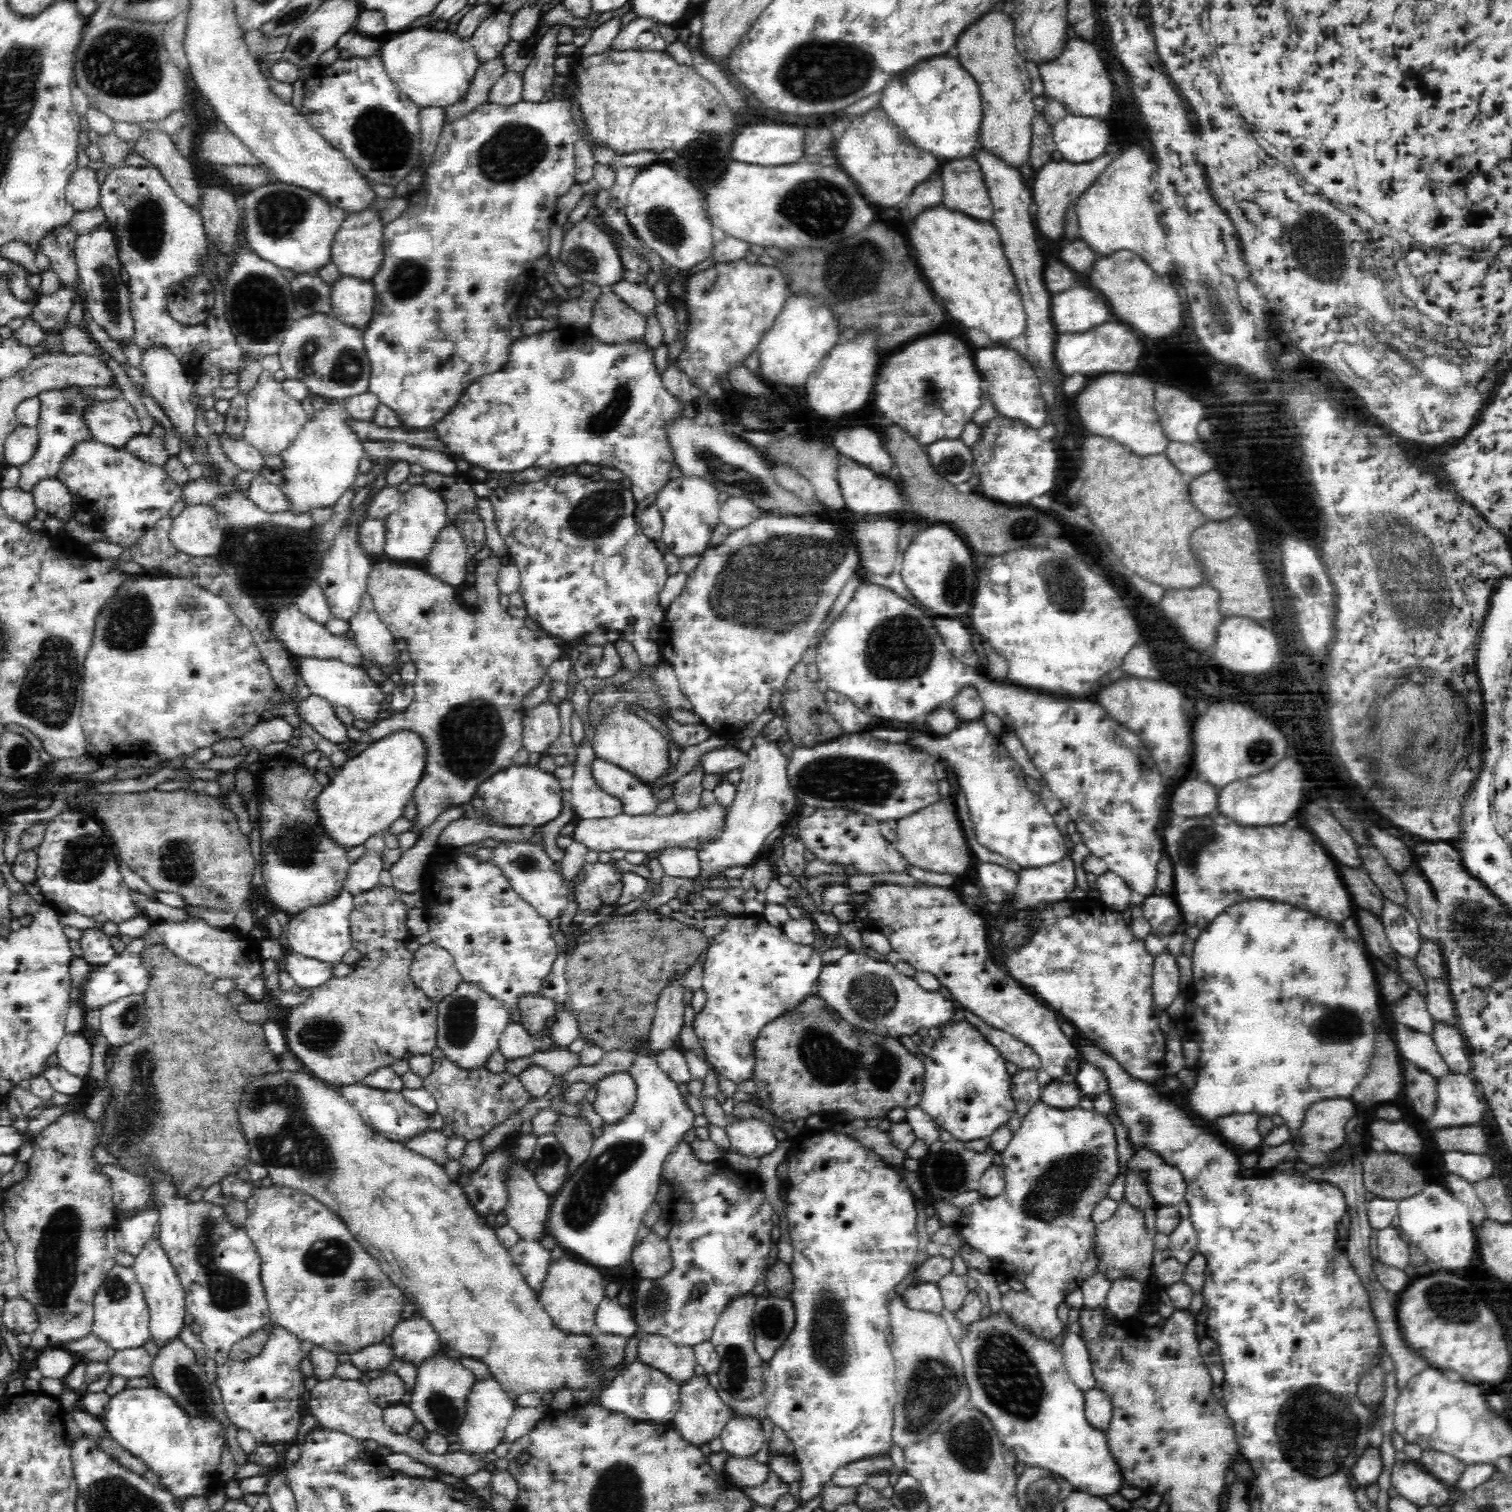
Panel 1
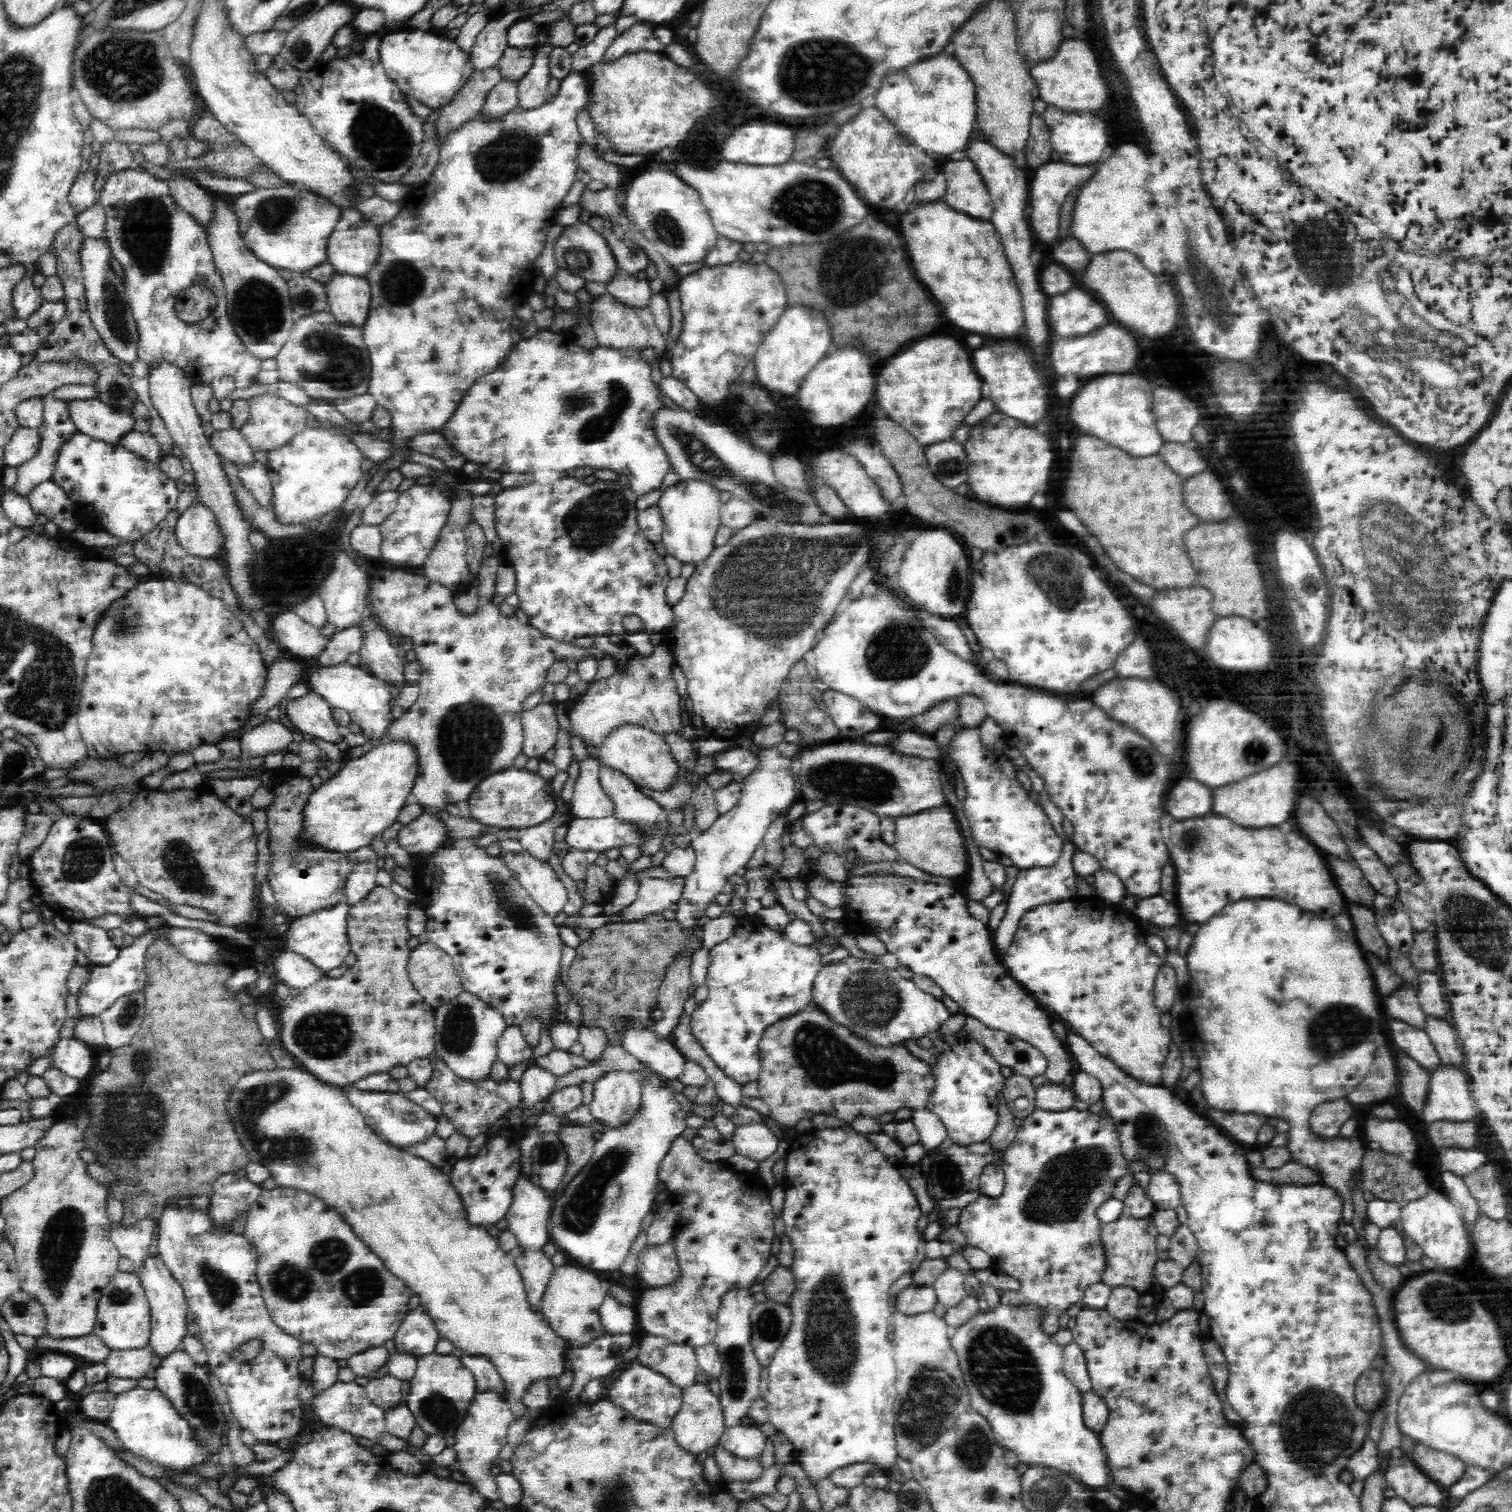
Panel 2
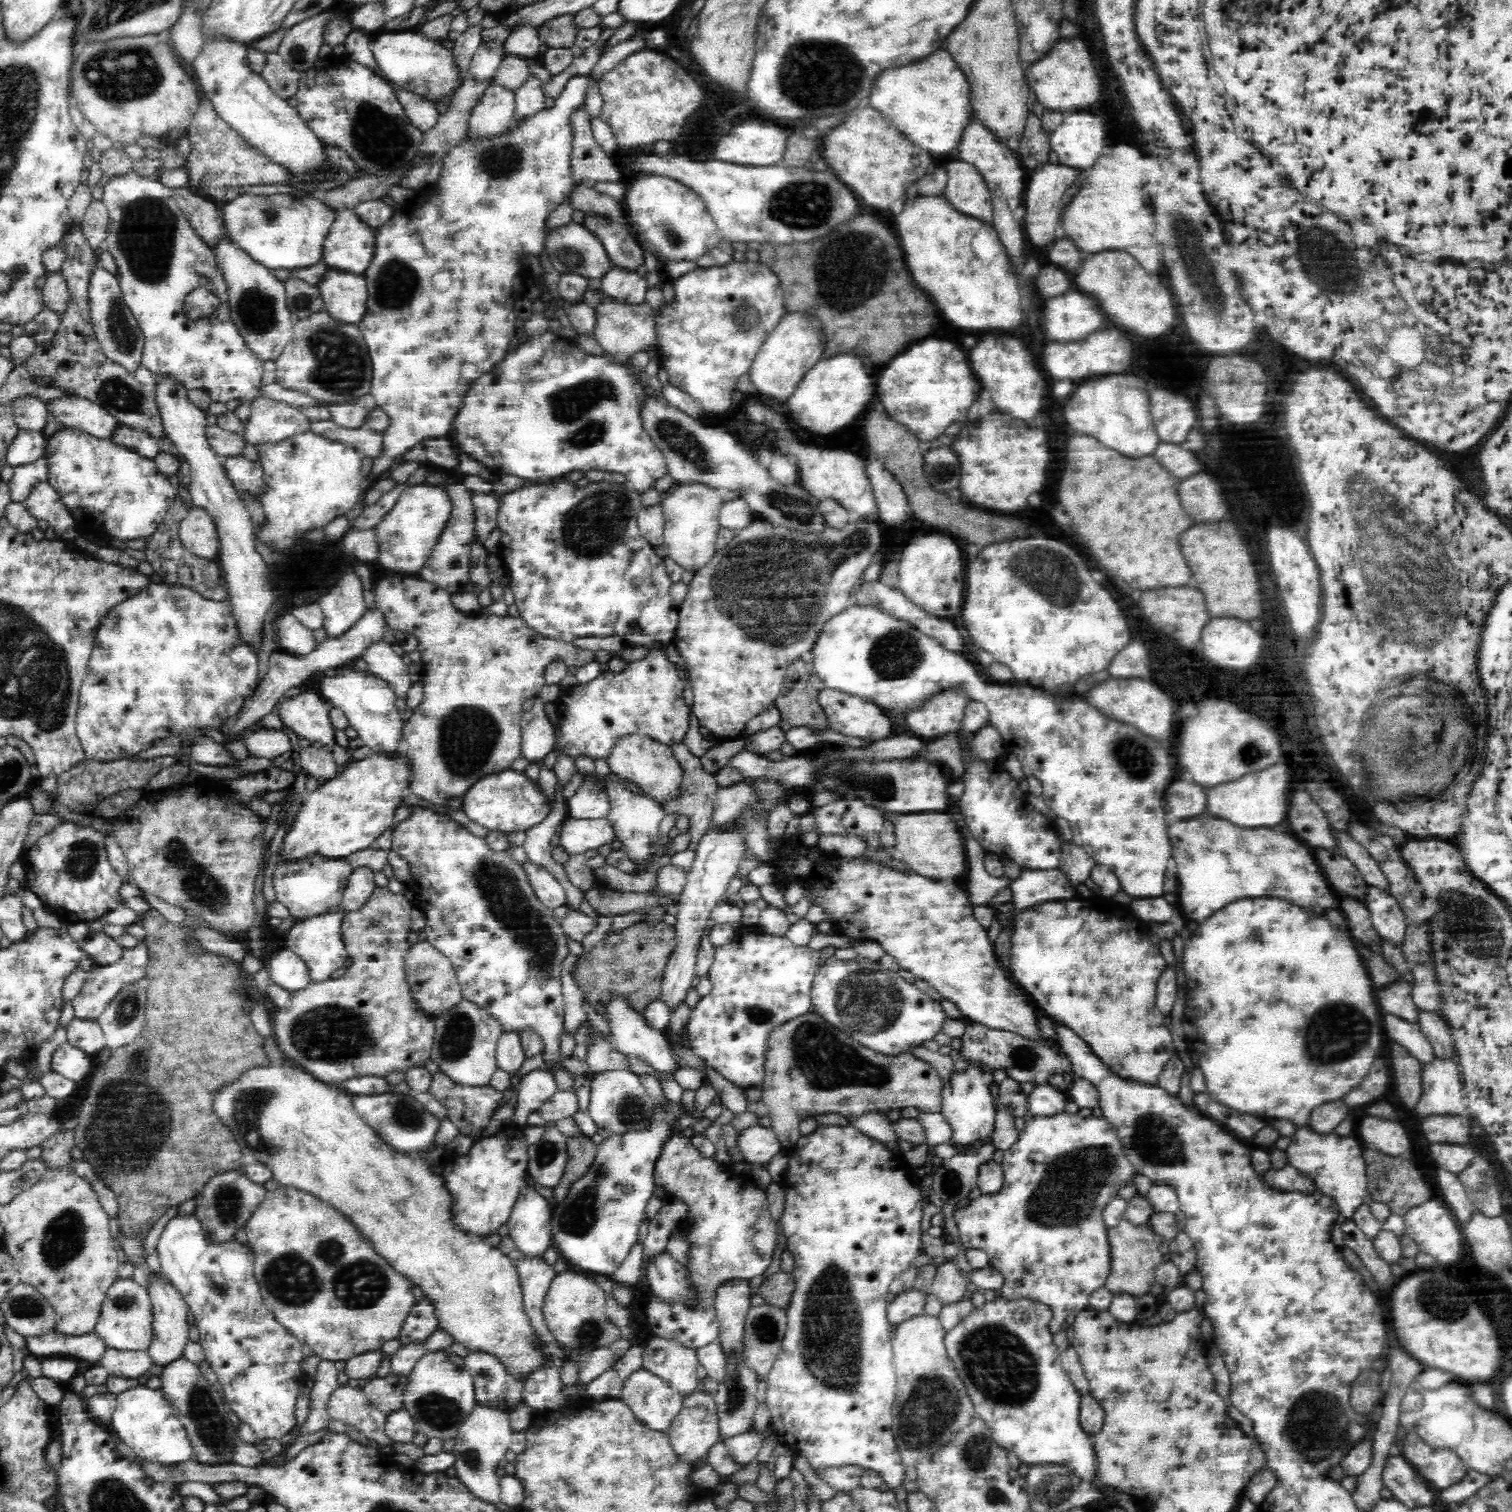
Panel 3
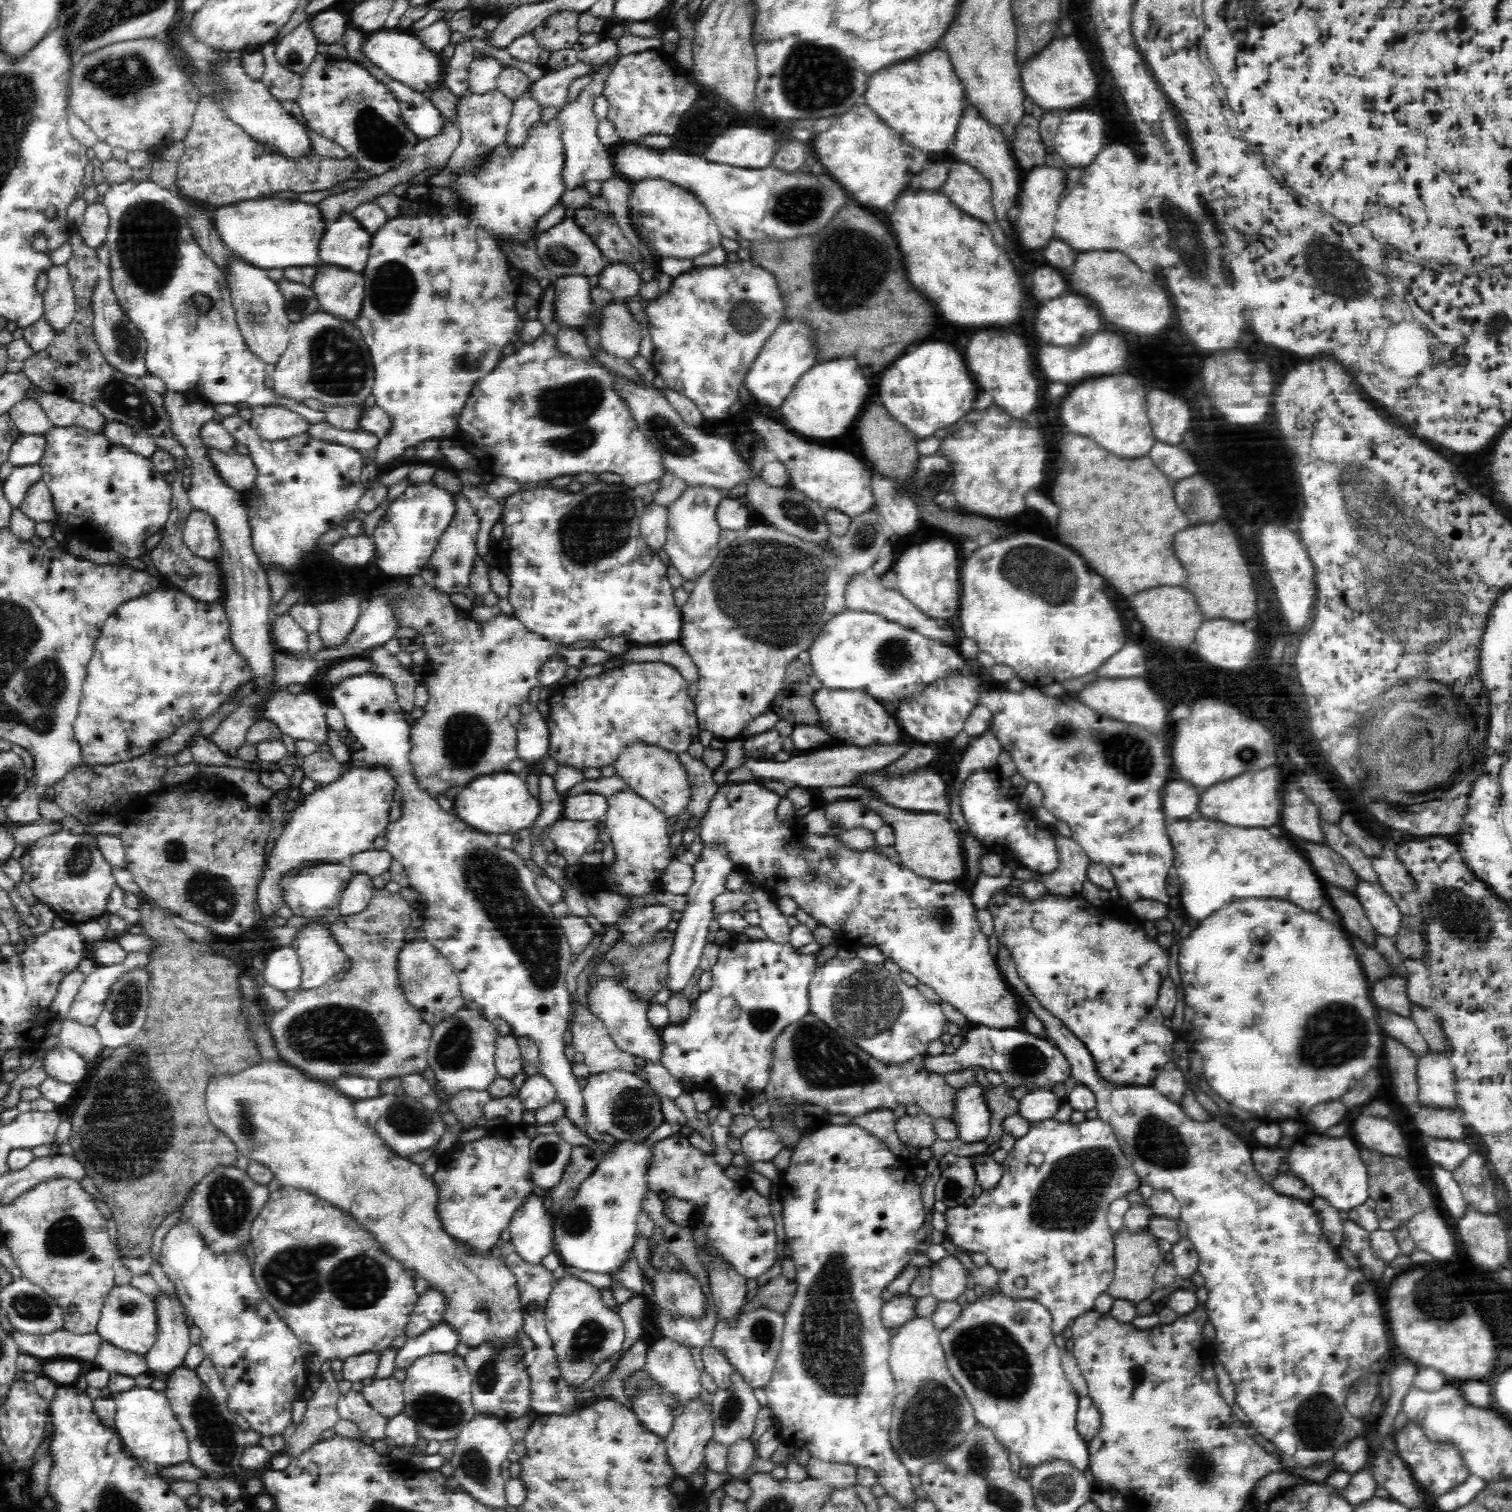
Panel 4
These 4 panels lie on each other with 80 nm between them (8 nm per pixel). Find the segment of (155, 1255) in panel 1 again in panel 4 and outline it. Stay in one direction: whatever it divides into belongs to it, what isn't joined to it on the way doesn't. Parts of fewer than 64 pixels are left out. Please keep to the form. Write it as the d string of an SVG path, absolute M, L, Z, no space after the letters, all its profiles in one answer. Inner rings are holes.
M167 1295L155 1298L157 1312L156 1344L145 1355L147 1372L169 1375L184 1366L190 1342L189 1327L186 1325L184 1305L179 1299Z

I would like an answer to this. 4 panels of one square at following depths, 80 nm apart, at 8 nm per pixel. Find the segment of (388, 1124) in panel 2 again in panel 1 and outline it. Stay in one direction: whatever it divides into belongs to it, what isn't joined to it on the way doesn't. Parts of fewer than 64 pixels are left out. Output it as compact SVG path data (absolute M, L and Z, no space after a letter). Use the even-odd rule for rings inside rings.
M362 1083L343 1086L341 1092L350 1104L358 1110L364 1124L373 1129L378 1135L406 1144L411 1138L426 1133L429 1128L429 1114L410 1104L401 1092L372 1089Z

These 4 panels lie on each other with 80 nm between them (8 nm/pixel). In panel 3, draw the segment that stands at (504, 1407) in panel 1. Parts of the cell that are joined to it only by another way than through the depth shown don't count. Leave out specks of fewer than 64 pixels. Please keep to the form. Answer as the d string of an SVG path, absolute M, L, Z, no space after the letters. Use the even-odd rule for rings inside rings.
M476 1406L469 1417L457 1430L456 1444L453 1448L454 1469L456 1478L464 1483L466 1489L476 1497L494 1505L501 1502L500 1479L496 1474L498 1464L505 1458L511 1449L512 1429L507 1411L493 1406Z

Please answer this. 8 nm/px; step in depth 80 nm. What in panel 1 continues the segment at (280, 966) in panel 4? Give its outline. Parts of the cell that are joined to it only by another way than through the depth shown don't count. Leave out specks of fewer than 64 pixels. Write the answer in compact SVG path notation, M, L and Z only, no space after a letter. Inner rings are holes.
M287 951L284 953L283 971L290 976L300 989L307 989L325 984L332 976L332 965L304 955Z

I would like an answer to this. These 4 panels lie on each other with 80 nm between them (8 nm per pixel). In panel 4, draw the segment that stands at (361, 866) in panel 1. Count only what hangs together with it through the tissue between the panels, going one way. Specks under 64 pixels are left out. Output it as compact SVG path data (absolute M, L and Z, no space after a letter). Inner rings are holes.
M366 874L352 876L348 886L342 892L339 916L348 917L366 910L375 890L371 878Z

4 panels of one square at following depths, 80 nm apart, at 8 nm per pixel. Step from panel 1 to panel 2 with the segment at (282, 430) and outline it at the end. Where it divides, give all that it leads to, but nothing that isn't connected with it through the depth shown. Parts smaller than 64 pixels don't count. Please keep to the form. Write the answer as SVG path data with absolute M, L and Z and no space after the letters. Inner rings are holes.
M264 394L249 399L249 418L239 432L252 451L272 451L287 445L296 434L306 430L309 417L305 408L293 406L272 394Z

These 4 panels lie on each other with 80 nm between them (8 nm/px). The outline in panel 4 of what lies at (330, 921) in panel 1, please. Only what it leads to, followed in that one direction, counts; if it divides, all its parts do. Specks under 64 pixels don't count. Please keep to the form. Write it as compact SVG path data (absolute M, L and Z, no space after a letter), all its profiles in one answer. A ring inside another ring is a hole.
M310 924L310 926L302 927L292 941L292 947L296 949L299 961L302 967L301 984L298 992L306 990L316 990L332 982L335 974L338 974L344 968L346 955L339 947L339 943L331 937L331 925L326 924Z

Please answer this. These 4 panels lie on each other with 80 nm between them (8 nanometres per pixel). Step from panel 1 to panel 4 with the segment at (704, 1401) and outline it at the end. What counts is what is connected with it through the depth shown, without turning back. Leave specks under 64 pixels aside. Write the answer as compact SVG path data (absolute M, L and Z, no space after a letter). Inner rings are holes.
M699 1398L684 1405L684 1410L673 1420L672 1428L665 1438L665 1449L670 1460L671 1467L674 1468L675 1475L687 1480L703 1470L705 1461L704 1446L712 1439L712 1409L706 1406Z

